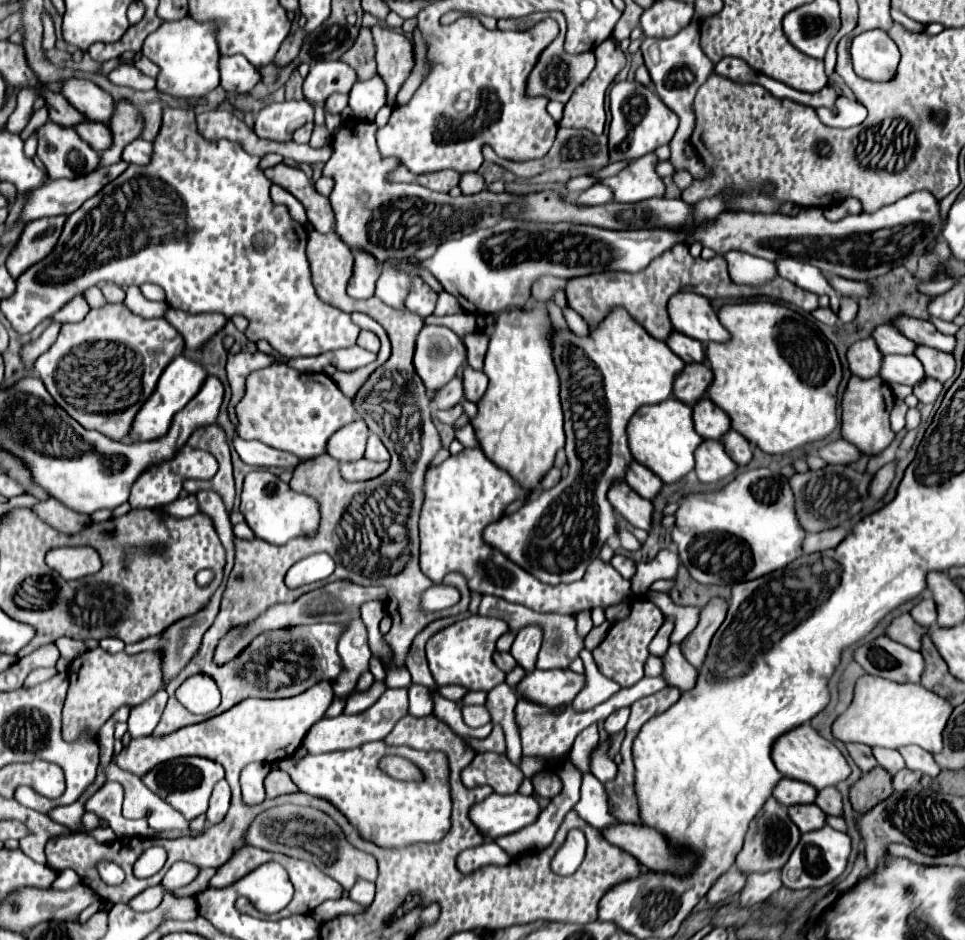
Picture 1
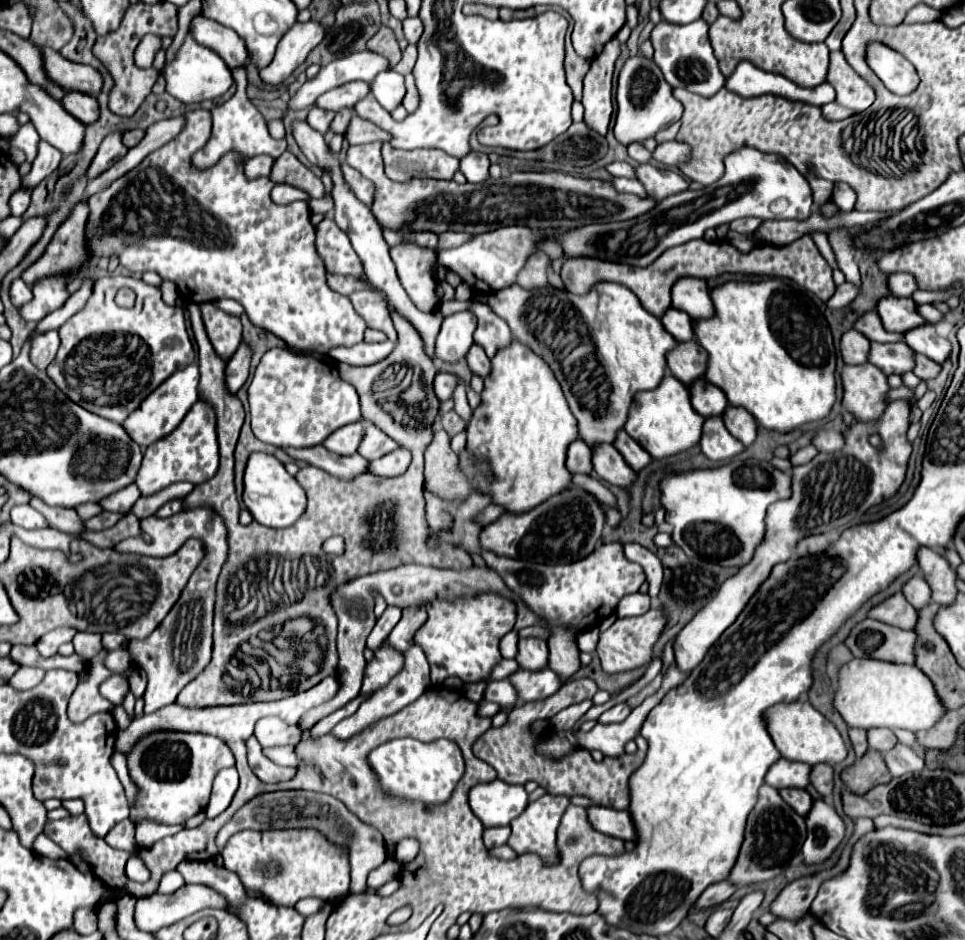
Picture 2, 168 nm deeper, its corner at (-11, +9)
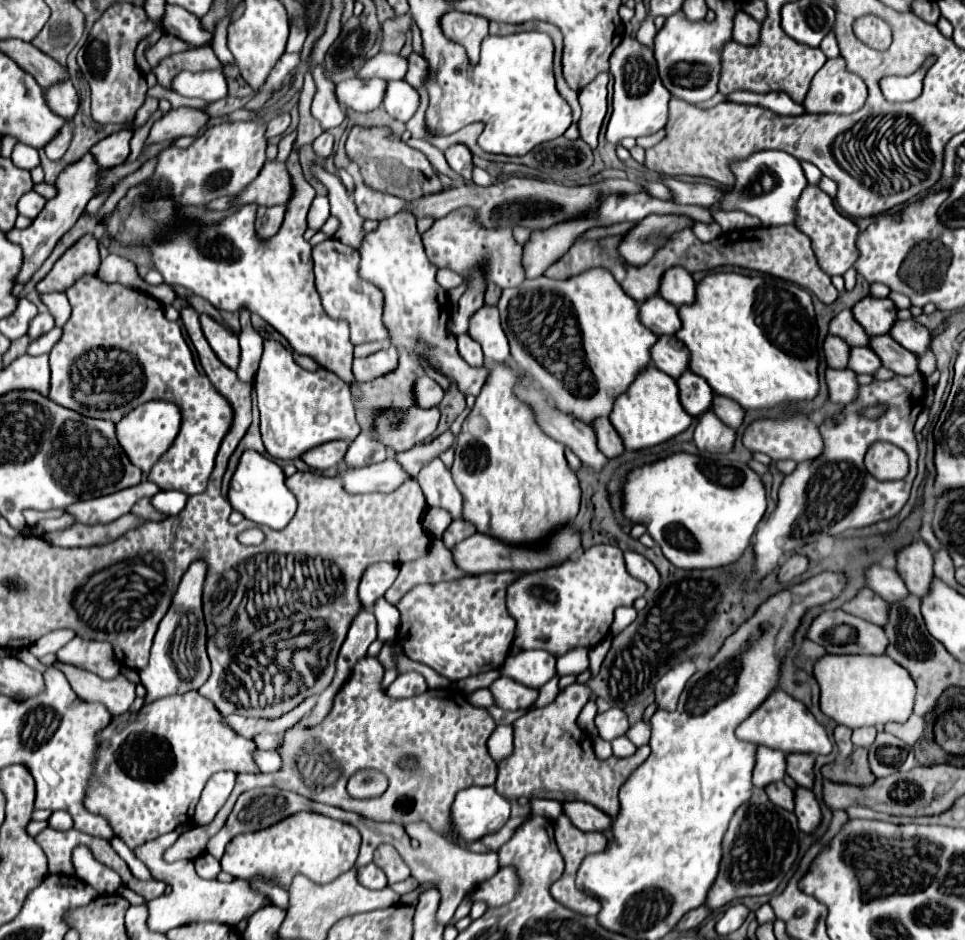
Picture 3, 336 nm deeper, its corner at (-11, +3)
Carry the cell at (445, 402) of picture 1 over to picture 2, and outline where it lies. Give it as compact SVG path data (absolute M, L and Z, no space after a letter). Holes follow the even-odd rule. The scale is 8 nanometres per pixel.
M439 371L435 375L435 381L433 381L433 391L435 391L439 401L447 401L447 399L451 399L455 385L457 385L457 377L453 377L451 373Z

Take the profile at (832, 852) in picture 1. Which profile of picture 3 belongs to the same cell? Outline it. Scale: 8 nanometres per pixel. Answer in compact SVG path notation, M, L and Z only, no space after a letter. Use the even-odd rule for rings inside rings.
M799 787L795 791L795 815L799 819L799 827L803 833L813 833L821 821L823 821L823 813L821 807L813 795L813 791L807 791L803 787Z

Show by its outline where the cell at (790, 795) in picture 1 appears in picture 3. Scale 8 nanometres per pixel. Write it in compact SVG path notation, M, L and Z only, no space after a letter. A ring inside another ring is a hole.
M759 747L759 761L753 775L755 787L767 787L771 783L783 781L785 775L787 775L787 759L783 751L771 751L769 747Z

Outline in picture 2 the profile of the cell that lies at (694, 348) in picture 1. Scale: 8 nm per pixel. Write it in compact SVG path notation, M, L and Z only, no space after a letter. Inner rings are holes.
M671 307L659 321L665 327L665 331L675 337L675 341L689 341L693 337L691 317L687 317L687 313L683 313L679 309Z

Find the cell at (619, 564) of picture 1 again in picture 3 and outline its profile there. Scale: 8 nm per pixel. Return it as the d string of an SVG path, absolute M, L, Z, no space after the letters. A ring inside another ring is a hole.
M627 551L625 553L625 565L627 565L627 571L631 575L635 575L637 579L641 579L645 585L647 585L647 591L655 591L659 585L661 585L661 577L659 577L659 571L655 569L655 565L649 563L649 559L645 559L643 555L635 553L635 551Z

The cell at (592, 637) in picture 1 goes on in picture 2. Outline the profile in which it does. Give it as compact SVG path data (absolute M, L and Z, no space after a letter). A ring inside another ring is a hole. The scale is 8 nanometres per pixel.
M599 628L583 631L577 636L577 645L581 652L592 653L596 650L596 644L599 640Z

